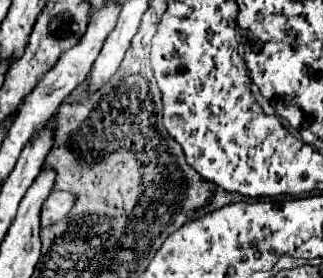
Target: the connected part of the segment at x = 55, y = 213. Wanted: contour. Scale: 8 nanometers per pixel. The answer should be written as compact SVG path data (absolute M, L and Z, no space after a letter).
M52 192L46 198L46 202L42 204L40 228L46 228L46 226L62 220L66 216L66 212L70 212L72 206L74 206L74 196L70 196L70 192Z

